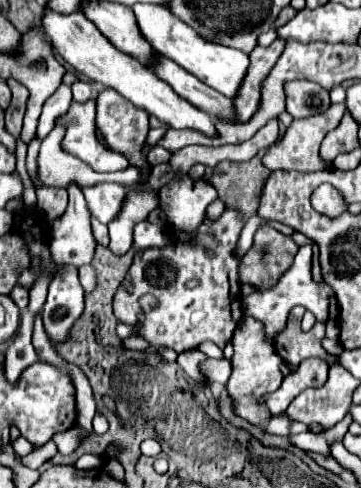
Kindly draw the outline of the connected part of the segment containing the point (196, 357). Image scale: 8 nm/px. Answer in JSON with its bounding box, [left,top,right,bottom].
[177,349,207,381]

